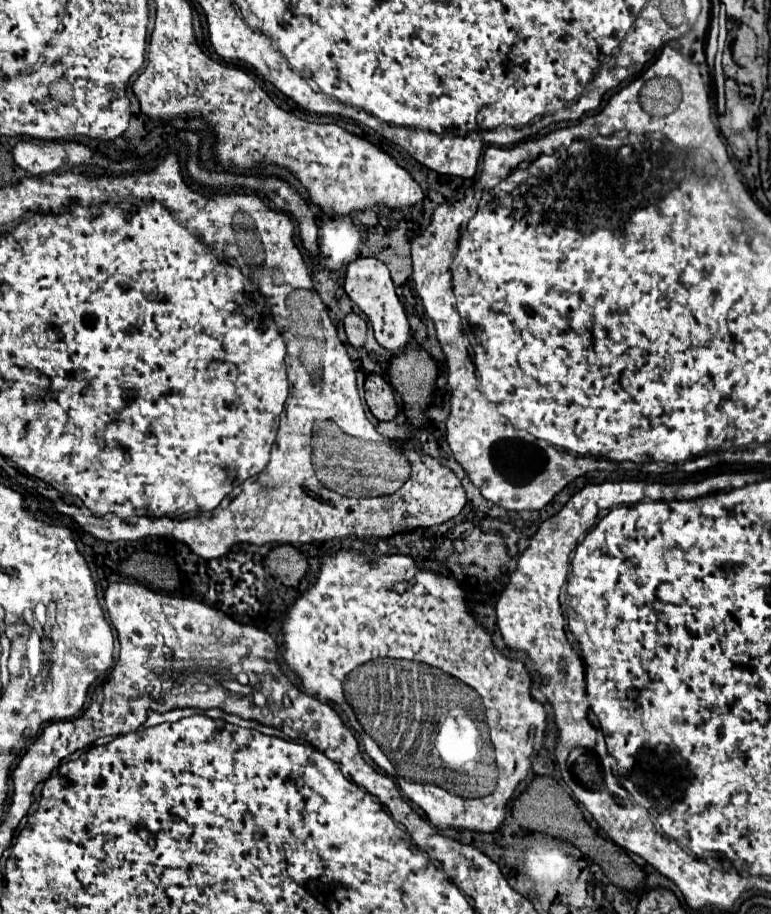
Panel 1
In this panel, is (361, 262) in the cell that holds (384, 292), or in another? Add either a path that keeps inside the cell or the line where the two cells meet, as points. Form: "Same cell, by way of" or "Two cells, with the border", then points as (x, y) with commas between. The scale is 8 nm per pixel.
Same cell, by way of (380, 281)

